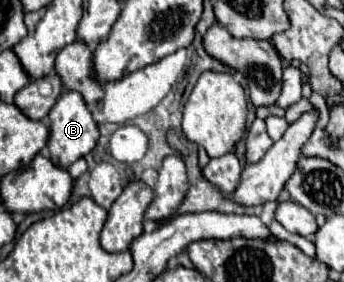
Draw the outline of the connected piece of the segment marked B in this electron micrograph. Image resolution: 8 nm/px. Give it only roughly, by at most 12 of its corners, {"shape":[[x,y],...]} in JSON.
{"shape":[[77,91],[53,105],[47,147],[63,169],[89,155],[99,127]]}

